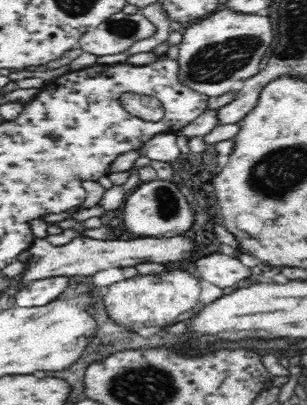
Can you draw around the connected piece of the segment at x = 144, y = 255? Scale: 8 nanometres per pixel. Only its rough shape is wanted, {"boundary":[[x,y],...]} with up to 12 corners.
{"boundary":[[181,235],[133,240],[35,239],[17,287],[191,255]]}

